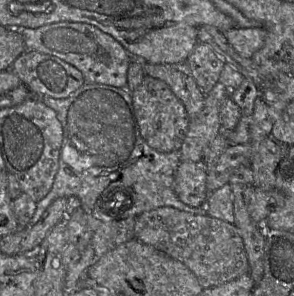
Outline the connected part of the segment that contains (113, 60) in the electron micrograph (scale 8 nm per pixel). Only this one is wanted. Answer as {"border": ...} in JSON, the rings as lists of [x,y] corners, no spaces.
{"border":[[[62,21],[43,25],[38,28],[17,29],[24,38],[26,51],[35,51],[55,56],[76,67],[84,76],[86,84],[106,84],[113,87],[126,88],[127,71],[133,57],[112,36],[87,23]]]}

